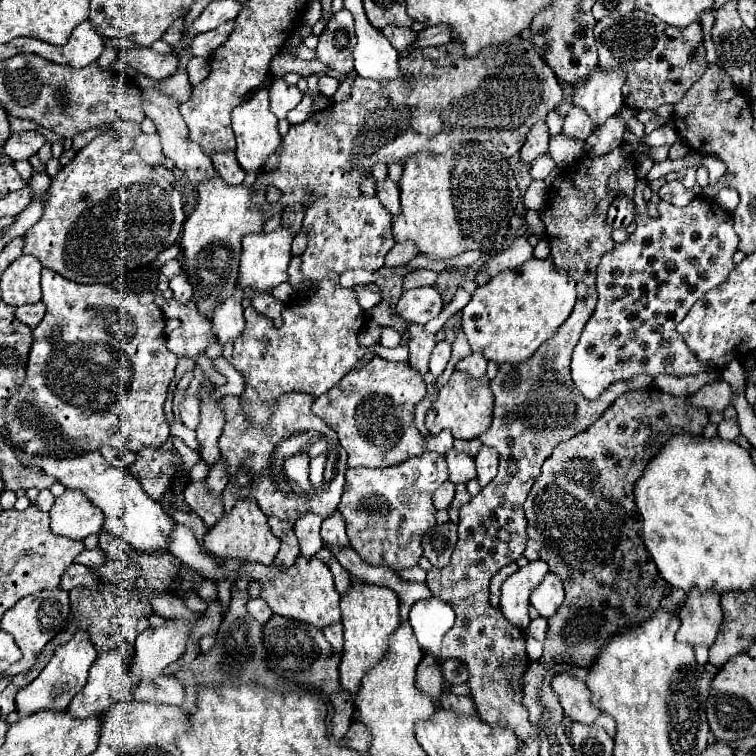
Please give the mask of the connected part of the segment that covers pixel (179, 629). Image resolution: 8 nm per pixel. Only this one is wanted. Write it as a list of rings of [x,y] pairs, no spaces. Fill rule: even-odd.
[[[170,619],[168,625],[146,629],[136,637],[134,657],[130,661],[132,681],[152,681],[164,673],[164,669],[178,661],[186,651],[186,639],[190,635],[186,621]]]

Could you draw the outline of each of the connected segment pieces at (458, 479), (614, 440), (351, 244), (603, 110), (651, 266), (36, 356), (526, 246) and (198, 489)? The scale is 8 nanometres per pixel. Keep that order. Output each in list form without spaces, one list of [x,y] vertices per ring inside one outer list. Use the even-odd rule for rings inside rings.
[[[450,449],[446,455],[446,463],[448,463],[448,471],[450,471],[450,481],[452,483],[468,483],[470,479],[476,477],[476,467],[474,467],[474,459],[466,453],[460,453],[456,449]]]
[[[648,387],[648,389],[640,389],[640,391],[630,391],[630,393],[624,393],[622,397],[618,397],[618,401],[614,401],[614,405],[610,405],[610,409],[606,409],[606,413],[594,421],[594,425],[590,425],[590,429],[586,429],[586,433],[578,433],[578,437],[570,439],[570,441],[562,441],[554,453],[544,461],[542,465],[542,473],[540,477],[536,479],[526,503],[524,503],[524,511],[526,511],[526,519],[528,519],[528,547],[524,551],[524,555],[530,559],[530,561],[536,561],[536,559],[542,559],[550,565],[550,571],[556,573],[562,581],[564,581],[564,589],[566,589],[566,599],[562,603],[562,607],[556,611],[556,615],[552,615],[548,619],[548,637],[544,641],[544,663],[548,663],[550,667],[554,665],[580,665],[580,667],[586,667],[590,669],[590,665],[596,661],[600,649],[604,647],[604,643],[614,637],[614,633],[620,633],[632,625],[638,625],[646,619],[650,619],[652,613],[656,613],[658,609],[662,611],[668,611],[672,615],[678,615],[678,611],[682,609],[684,601],[686,601],[686,591],[680,591],[680,589],[672,589],[658,573],[656,565],[654,565],[654,559],[650,557],[650,553],[646,553],[646,545],[642,545],[642,517],[634,505],[634,485],[636,481],[642,477],[646,465],[650,459],[654,459],[654,455],[660,451],[660,447],[670,441],[674,435],[692,435],[692,437],[702,437],[702,431],[708,423],[708,411],[706,409],[696,409],[692,407],[686,397],[674,397],[670,393],[664,393],[656,387]]]
[[[358,197],[344,201],[318,199],[304,215],[302,229],[308,235],[306,251],[302,253],[302,273],[312,281],[322,281],[334,273],[344,273],[348,269],[378,271],[384,267],[386,253],[394,247],[394,237],[390,233],[392,219],[386,213],[378,197]]]
[[[600,67],[592,73],[592,77],[574,87],[572,99],[574,105],[584,109],[594,125],[604,125],[608,117],[618,115],[622,109],[622,85],[624,85],[624,71],[606,73]]]
[[[696,195],[692,199],[690,205],[686,207],[674,207],[672,203],[668,201],[658,201],[656,203],[656,209],[658,209],[658,217],[650,217],[648,213],[648,201],[646,201],[646,209],[642,213],[638,213],[638,209],[634,209],[634,221],[636,221],[636,231],[624,241],[624,243],[616,243],[614,249],[610,249],[610,253],[606,253],[602,259],[600,259],[600,265],[598,265],[598,271],[596,271],[596,287],[598,287],[598,305],[596,305],[596,311],[592,313],[590,321],[586,323],[584,331],[582,331],[582,337],[574,349],[574,355],[572,355],[572,381],[574,385],[580,389],[580,393],[586,397],[586,399],[596,399],[600,397],[612,383],[616,381],[622,381],[622,379],[628,379],[628,377],[634,377],[634,375],[640,375],[640,373],[648,373],[652,377],[656,375],[678,375],[678,377],[684,377],[684,375],[696,375],[700,371],[714,371],[714,367],[710,369],[708,365],[704,365],[702,361],[698,361],[694,357],[694,353],[688,349],[688,345],[682,341],[682,335],[676,331],[676,325],[678,321],[682,321],[686,317],[686,313],[690,311],[690,307],[700,299],[704,297],[710,289],[718,287],[720,283],[726,281],[726,277],[730,275],[730,271],[734,269],[734,261],[732,261],[732,255],[736,253],[736,245],[738,245],[738,237],[734,233],[734,227],[732,227],[732,215],[728,211],[724,211],[716,201],[712,199],[706,199],[706,197],[700,197]]]
[[[42,269],[42,303],[46,305],[46,317],[44,321],[32,331],[34,343],[30,351],[30,361],[26,367],[26,383],[20,387],[20,391],[8,399],[6,405],[6,431],[16,443],[24,443],[30,453],[58,453],[58,455],[68,455],[68,453],[84,453],[90,449],[100,449],[102,445],[108,447],[126,447],[130,451],[142,451],[146,447],[162,447],[168,441],[170,427],[164,417],[164,401],[168,395],[168,387],[174,379],[174,367],[178,357],[166,349],[166,337],[164,337],[164,313],[158,305],[142,305],[138,301],[136,293],[122,293],[112,289],[110,285],[82,285],[74,283],[52,269]]]
[[[518,237],[506,251],[502,251],[500,255],[484,261],[482,265],[484,265],[486,275],[494,277],[504,269],[514,269],[514,267],[522,265],[524,261],[528,261],[532,257],[532,253],[534,253],[534,247],[528,243],[528,239],[526,237]]]
[[[204,481],[188,483],[188,487],[184,489],[184,501],[210,529],[224,517],[224,505],[222,505],[222,497],[210,495],[206,491],[208,489],[206,489]]]

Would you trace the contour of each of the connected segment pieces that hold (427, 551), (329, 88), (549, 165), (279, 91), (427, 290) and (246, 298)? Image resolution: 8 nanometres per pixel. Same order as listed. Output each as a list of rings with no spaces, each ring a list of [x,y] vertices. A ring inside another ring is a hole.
[[[454,523],[434,525],[422,537],[424,557],[428,557],[434,567],[440,567],[442,569],[446,563],[450,563],[450,555],[454,551],[456,539],[458,539],[458,527]]]
[[[320,75],[320,79],[318,79],[318,89],[320,89],[320,93],[322,95],[326,95],[326,97],[332,97],[334,93],[336,93],[336,89],[338,89],[338,79],[334,79],[334,77],[330,77],[330,75]]]
[[[546,153],[546,155],[538,157],[538,159],[532,163],[532,167],[528,167],[528,169],[530,169],[530,175],[532,175],[534,179],[546,179],[554,167],[556,167],[556,163],[554,163],[552,157]]]
[[[274,79],[270,87],[270,109],[278,119],[284,119],[290,109],[294,109],[302,99],[302,93],[296,85],[288,85],[284,79]]]
[[[416,287],[402,293],[400,301],[396,303],[396,311],[408,323],[428,323],[434,319],[444,307],[442,295],[434,287]]]
[[[284,227],[272,233],[254,233],[242,239],[242,257],[238,271],[238,289],[242,289],[242,305],[250,305],[250,297],[254,293],[270,293],[282,281],[288,281],[288,263],[290,263],[290,243],[292,233]]]

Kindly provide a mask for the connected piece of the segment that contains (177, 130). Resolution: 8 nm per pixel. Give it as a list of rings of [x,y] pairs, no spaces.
[[[142,89],[142,97],[144,97],[144,113],[154,121],[160,137],[162,137],[162,147],[164,147],[164,155],[168,159],[174,161],[174,165],[186,175],[186,179],[192,183],[192,187],[196,189],[202,181],[216,177],[218,173],[212,167],[212,161],[208,155],[204,155],[204,151],[200,149],[198,143],[192,143],[188,137],[188,127],[182,119],[182,115],[178,113],[178,101],[174,101],[172,97],[160,93],[158,89]]]

